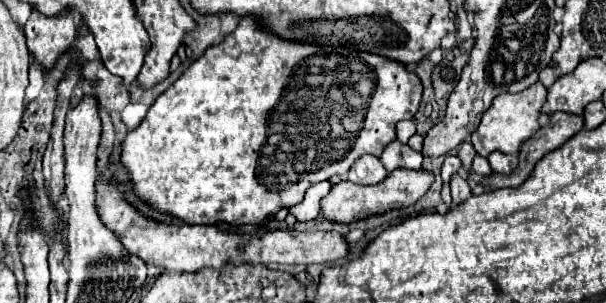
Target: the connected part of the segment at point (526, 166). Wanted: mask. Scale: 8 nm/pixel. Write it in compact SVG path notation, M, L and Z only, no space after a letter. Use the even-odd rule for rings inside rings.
M556 112L548 126L540 128L530 140L526 140L522 144L522 150L520 150L520 164L518 168L512 172L512 174L492 174L488 178L484 176L478 176L478 174L470 174L468 178L474 182L474 184L484 184L486 188L492 188L492 190L498 190L498 188L516 188L520 186L534 170L536 162L546 156L548 152L560 148L566 140L570 140L574 134L578 134L580 130L584 128L584 120L582 116L574 116L574 114L566 114L566 112Z

